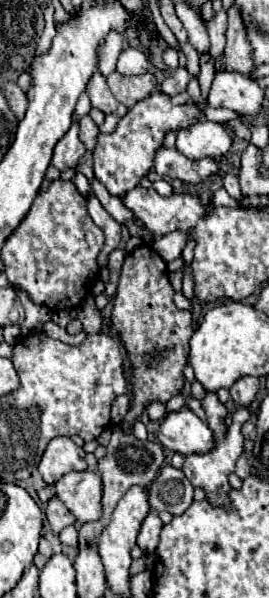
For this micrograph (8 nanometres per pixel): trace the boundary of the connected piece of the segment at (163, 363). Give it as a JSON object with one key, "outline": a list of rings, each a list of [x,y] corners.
{"outline":[[[141,244],[127,254],[117,284],[117,294],[113,298],[113,312],[109,316],[111,334],[123,342],[133,366],[133,406],[123,420],[127,432],[131,432],[133,422],[151,400],[167,402],[183,388],[183,366],[189,354],[193,318],[189,310],[175,308],[173,294],[175,292],[167,278],[167,264],[151,246]]]}

